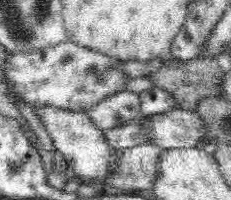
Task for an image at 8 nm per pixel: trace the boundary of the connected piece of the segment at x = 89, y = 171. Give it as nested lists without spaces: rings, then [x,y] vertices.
[[[42,106],[34,110],[34,113],[40,118],[56,150],[63,154],[61,162],[82,181],[104,184],[104,180],[116,164],[116,149],[110,146],[110,143],[106,143],[104,131],[92,123],[88,113],[60,110],[51,106]]]

